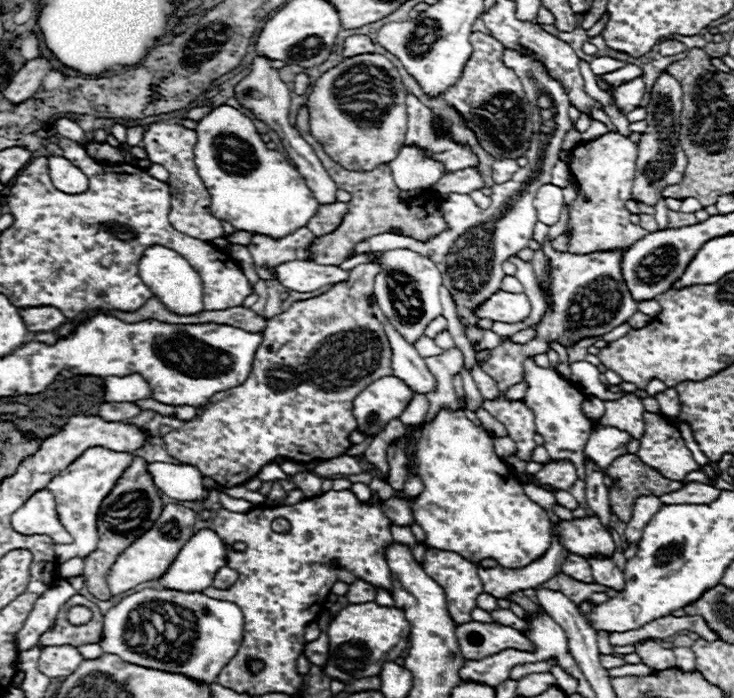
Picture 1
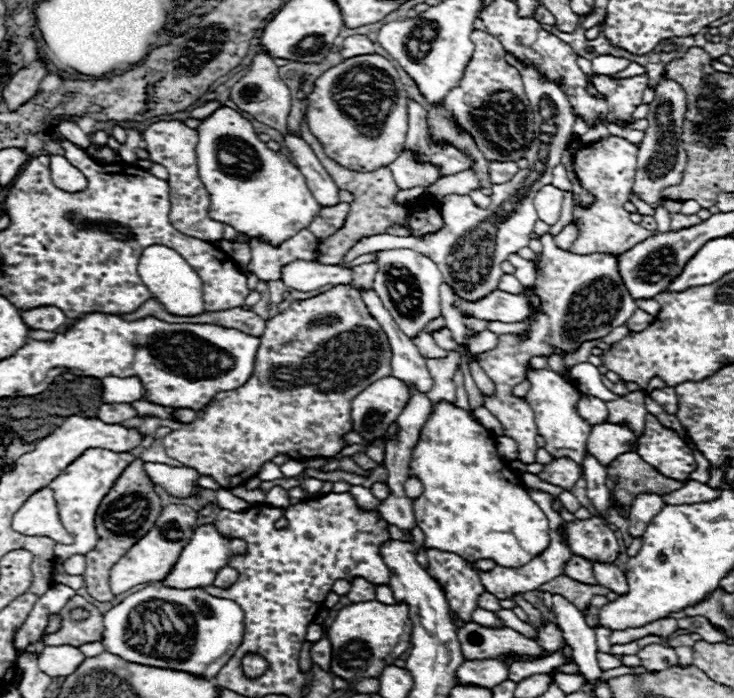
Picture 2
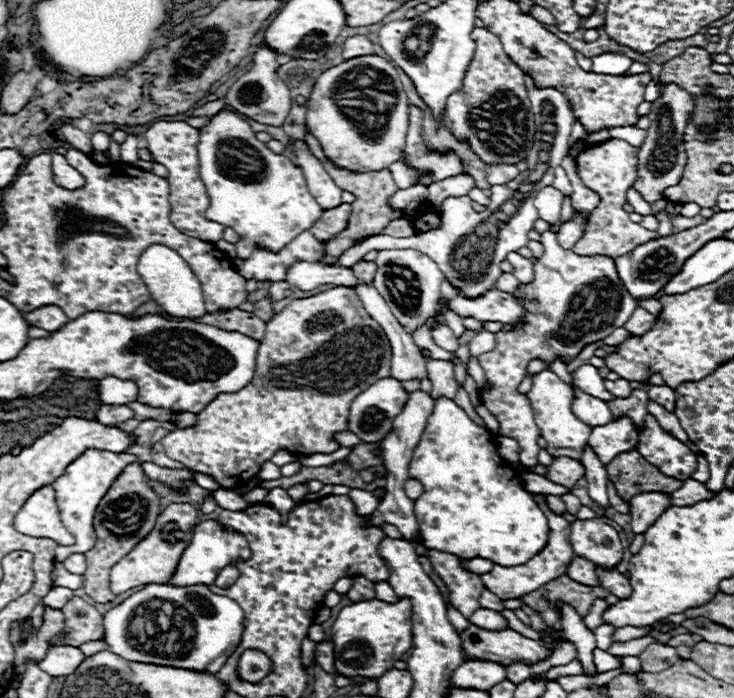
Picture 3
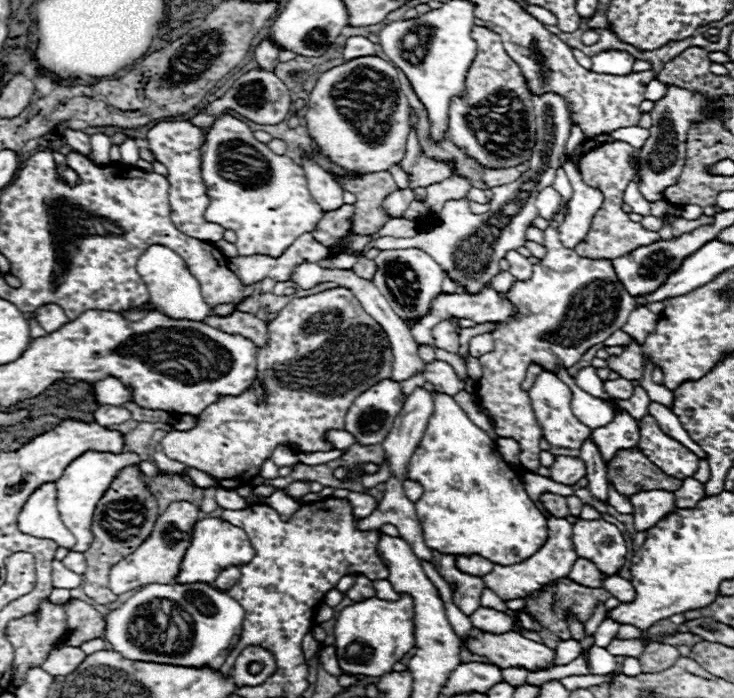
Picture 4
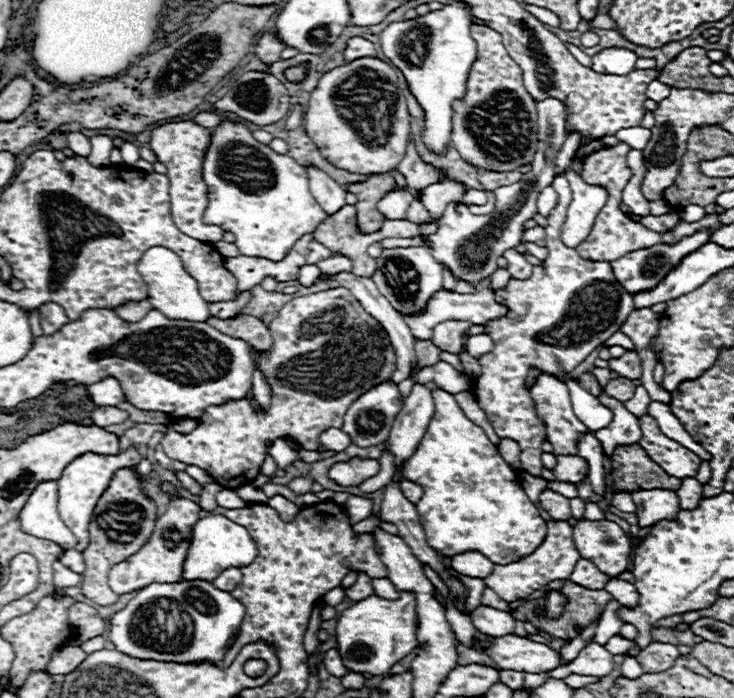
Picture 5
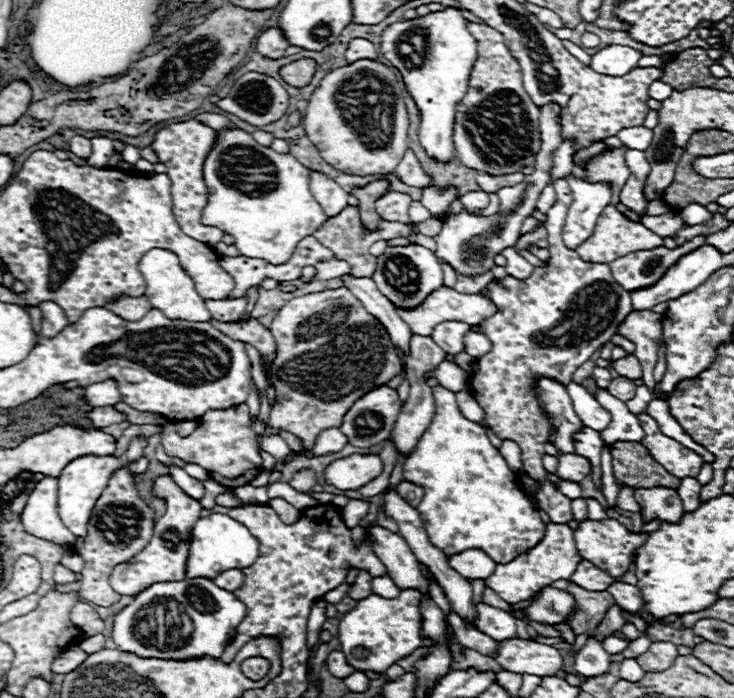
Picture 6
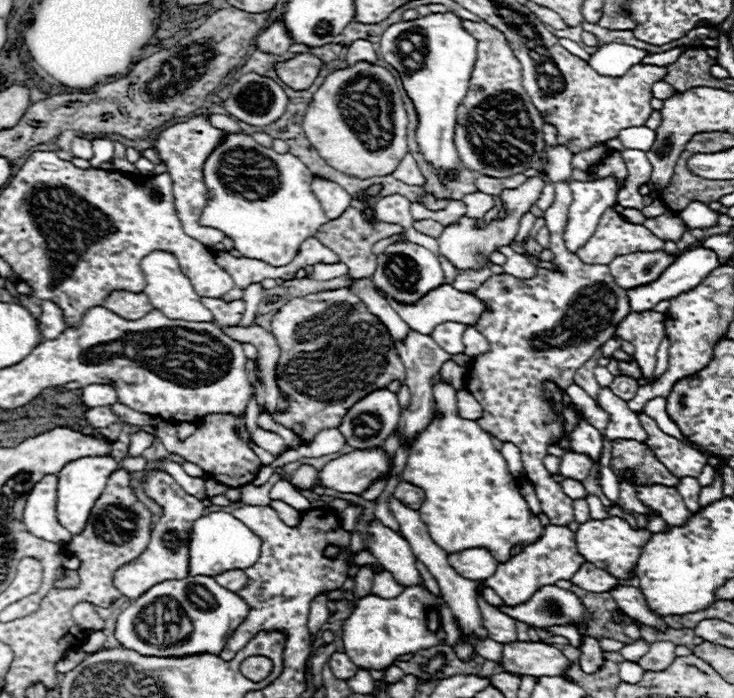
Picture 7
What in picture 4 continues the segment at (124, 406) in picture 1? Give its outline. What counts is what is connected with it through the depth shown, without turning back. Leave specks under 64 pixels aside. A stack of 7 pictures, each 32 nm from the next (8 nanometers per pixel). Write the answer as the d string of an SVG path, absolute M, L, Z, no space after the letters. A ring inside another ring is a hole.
M100 406L96 412L94 412L94 420L100 424L100 426L112 426L112 424L120 424L120 422L126 422L130 420L130 412L122 406Z

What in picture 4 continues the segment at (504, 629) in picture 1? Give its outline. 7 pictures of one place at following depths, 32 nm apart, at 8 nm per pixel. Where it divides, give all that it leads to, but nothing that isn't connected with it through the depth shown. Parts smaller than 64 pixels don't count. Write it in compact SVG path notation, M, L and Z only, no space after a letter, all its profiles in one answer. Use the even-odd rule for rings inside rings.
M472 628L464 646L478 656L488 658L490 662L498 664L500 668L510 666L524 666L528 670L536 670L544 664L550 664L554 658L554 650L520 636L518 632L510 630L504 634L490 634L478 628Z

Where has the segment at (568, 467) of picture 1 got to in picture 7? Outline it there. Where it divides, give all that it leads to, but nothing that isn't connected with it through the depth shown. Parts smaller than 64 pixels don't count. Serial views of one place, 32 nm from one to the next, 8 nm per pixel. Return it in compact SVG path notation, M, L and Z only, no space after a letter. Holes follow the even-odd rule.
M568 452L564 456L560 456L560 476L564 478L572 478L572 480L584 480L590 476L594 462L584 456L584 454L576 454L576 452Z

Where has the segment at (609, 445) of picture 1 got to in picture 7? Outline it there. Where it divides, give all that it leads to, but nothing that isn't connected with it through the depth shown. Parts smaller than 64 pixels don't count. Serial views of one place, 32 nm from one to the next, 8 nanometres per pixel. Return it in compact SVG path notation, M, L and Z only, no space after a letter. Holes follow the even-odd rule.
M602 388L598 392L598 402L610 416L610 422L608 422L606 430L602 432L606 440L610 440L610 442L614 442L614 440L644 442L646 440L646 432L638 420L638 414L634 414L624 400L614 396L610 392L610 388Z

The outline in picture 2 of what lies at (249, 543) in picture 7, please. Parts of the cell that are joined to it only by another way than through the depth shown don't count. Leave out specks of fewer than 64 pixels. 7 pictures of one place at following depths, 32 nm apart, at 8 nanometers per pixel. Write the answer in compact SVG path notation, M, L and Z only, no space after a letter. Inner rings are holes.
M200 526L194 530L194 536L184 546L184 550L180 552L170 574L160 584L168 586L168 588L178 588L178 590L212 586L216 572L228 564L230 554L246 554L246 552L247 544L244 540L228 540L228 538L222 538L214 526Z

